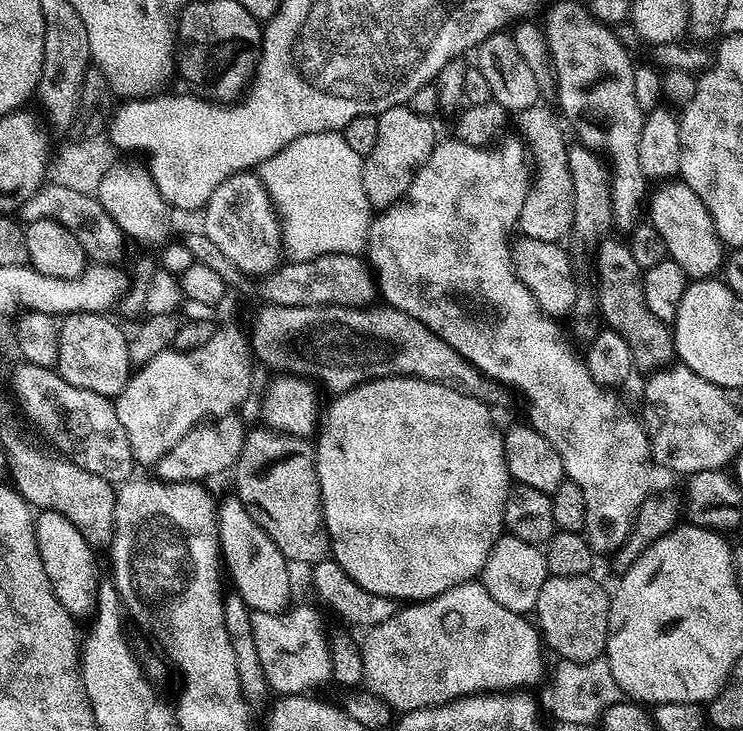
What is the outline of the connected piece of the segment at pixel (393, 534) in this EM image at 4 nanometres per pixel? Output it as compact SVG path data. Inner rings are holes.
M387 376L381 380L367 380L348 392L339 393L333 400L336 401L329 406L328 413L325 416L323 413L314 440L331 559L336 560L344 573L362 586L362 590L370 590L370 594L382 594L397 602L429 600L454 586L475 581L483 573L484 563L494 542L505 531L504 511L510 499L508 491L514 488L514 481L506 466L504 432L492 421L492 412L488 409L491 407L485 401L470 398L450 386L420 380L417 376Z

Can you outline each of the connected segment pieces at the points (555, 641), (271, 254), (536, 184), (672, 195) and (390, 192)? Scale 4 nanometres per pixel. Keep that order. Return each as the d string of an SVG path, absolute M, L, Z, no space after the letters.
M591 575L574 578L549 576L542 590L538 590L534 620L542 633L543 643L551 651L553 648L560 660L590 662L605 655L608 646L610 592L592 579Z
M255 171L239 172L226 178L226 182L222 182L220 188L214 190L214 194L210 194L207 204L202 209L202 215L204 215L202 230L210 238L210 242L214 242L214 246L218 246L218 250L222 250L222 254L226 254L230 262L241 265L247 276L265 276L273 268L280 267L282 263L280 252L282 256L286 248L282 216L276 205L272 203L268 187Z
M539 104L528 107L517 115L522 130L520 130L525 143L528 145L530 158L534 167L534 177L532 187L529 188L527 197L524 199L522 214L519 215L517 227L522 230L521 235L525 239L559 243L563 237L572 232L574 220L574 182L573 175L570 174L568 138L564 136L564 122L561 115L546 104Z
M664 182L659 185L660 188L656 193L653 191L652 205L647 205L646 212L650 215L650 223L656 227L658 234L662 234L662 239L666 241L666 250L669 257L674 262L678 262L678 266L682 266L682 270L687 274L689 281L707 280L715 277L721 271L722 265L726 259L726 248L722 243L720 236L716 233L714 222L710 218L710 210L706 210L706 206L702 206L702 198L698 198L698 194L694 194L694 190L690 190L690 186L686 186L682 182Z
M399 104L378 116L378 142L374 150L364 157L362 170L362 186L366 186L366 198L373 209L389 208L406 194L416 171L428 161L430 154L436 149L438 135L433 121L429 117L418 114L408 104Z

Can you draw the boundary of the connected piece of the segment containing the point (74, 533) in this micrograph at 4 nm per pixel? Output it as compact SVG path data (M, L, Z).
M41 511L35 517L36 521L36 541L38 542L38 554L42 554L42 566L46 566L46 578L50 578L50 586L66 606L66 610L74 618L87 617L96 606L96 556L91 544L86 542L86 538L66 518L61 512Z

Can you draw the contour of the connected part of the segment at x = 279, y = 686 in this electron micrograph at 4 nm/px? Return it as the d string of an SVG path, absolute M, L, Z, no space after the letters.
M289 607L282 612L266 614L253 612L254 642L258 645L258 662L266 674L266 682L273 693L299 696L311 693L333 679L334 656L328 649L324 624L312 608Z

